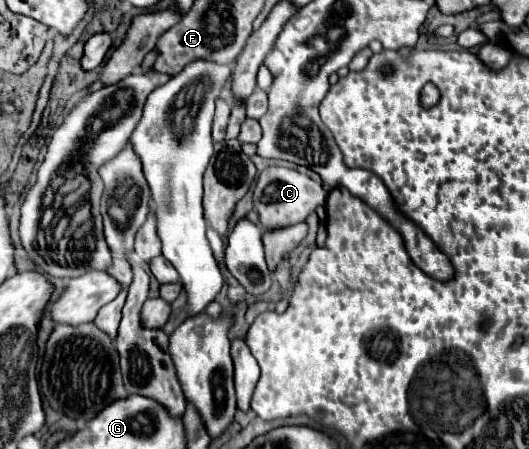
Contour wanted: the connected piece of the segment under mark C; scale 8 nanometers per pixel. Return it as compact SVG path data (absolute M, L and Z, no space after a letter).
M268 167L260 173L256 187L254 187L254 201L258 209L258 219L264 229L278 229L302 223L316 207L326 203L328 193L322 189L320 183L312 181L308 175L286 167Z

